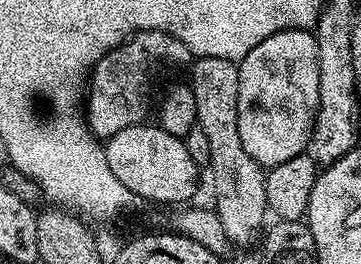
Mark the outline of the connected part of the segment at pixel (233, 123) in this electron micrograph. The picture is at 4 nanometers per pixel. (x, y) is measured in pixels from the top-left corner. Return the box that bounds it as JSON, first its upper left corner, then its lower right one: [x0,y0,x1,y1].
[188,57,266,247]

